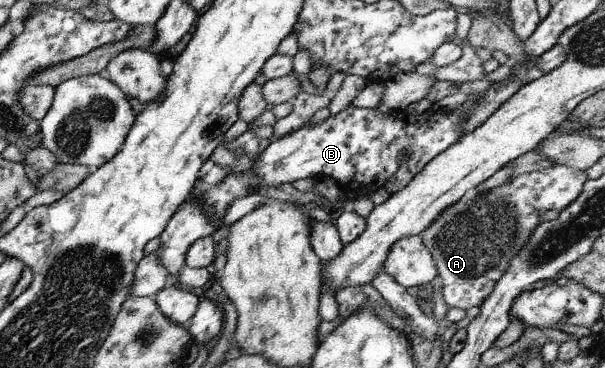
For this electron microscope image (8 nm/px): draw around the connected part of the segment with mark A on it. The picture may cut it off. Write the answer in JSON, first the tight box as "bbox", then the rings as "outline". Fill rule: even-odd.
{"bbox":[421,164,586,310],"outline":[[[555,164],[542,171],[522,173],[512,177],[509,183],[503,183],[482,193],[476,194],[474,189],[468,190],[453,205],[443,209],[437,215],[437,219],[433,219],[429,226],[425,227],[421,243],[435,263],[436,275],[440,278],[441,296],[447,307],[467,310],[481,305],[485,297],[491,293],[495,281],[507,269],[511,257],[523,247],[523,243],[528,243],[531,231],[535,231],[535,227],[541,223],[540,212],[559,211],[568,207],[569,203],[577,199],[586,180],[583,171]]]}

